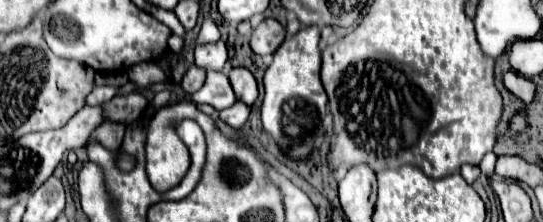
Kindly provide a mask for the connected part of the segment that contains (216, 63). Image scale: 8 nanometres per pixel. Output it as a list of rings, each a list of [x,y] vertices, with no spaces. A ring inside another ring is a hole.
[[[213,41],[213,43],[199,43],[195,47],[195,63],[207,71],[211,69],[223,69],[227,63],[227,47],[225,43]]]

